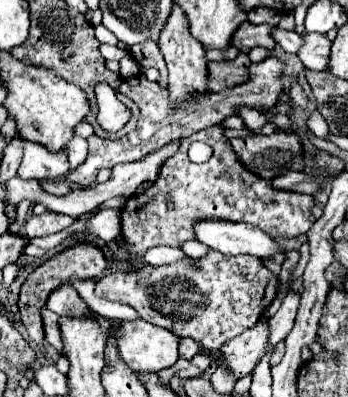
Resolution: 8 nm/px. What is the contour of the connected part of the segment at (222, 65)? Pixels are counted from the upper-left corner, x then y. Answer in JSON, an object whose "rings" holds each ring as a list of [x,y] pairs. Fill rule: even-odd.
{"rings":[[[240,52],[236,60],[210,62],[210,68],[208,68],[208,72],[212,72],[212,80],[208,86],[210,92],[220,92],[220,90],[228,90],[238,84],[244,84],[250,78],[248,66],[250,66],[250,58],[244,52]]]}

